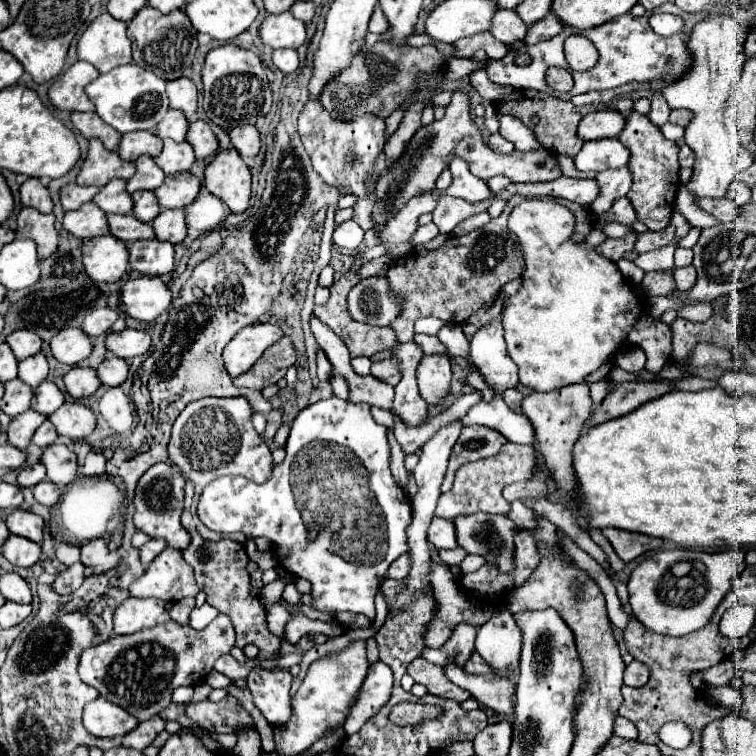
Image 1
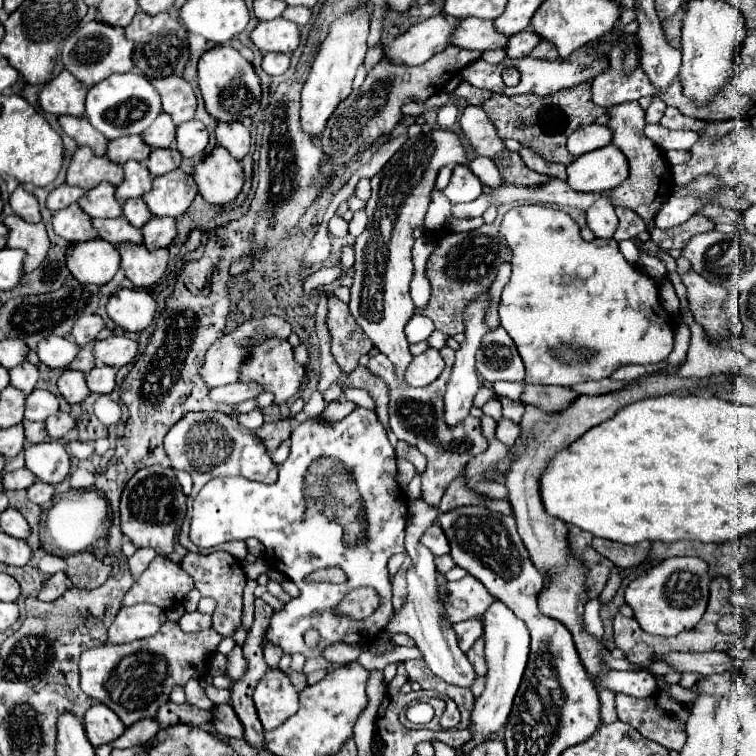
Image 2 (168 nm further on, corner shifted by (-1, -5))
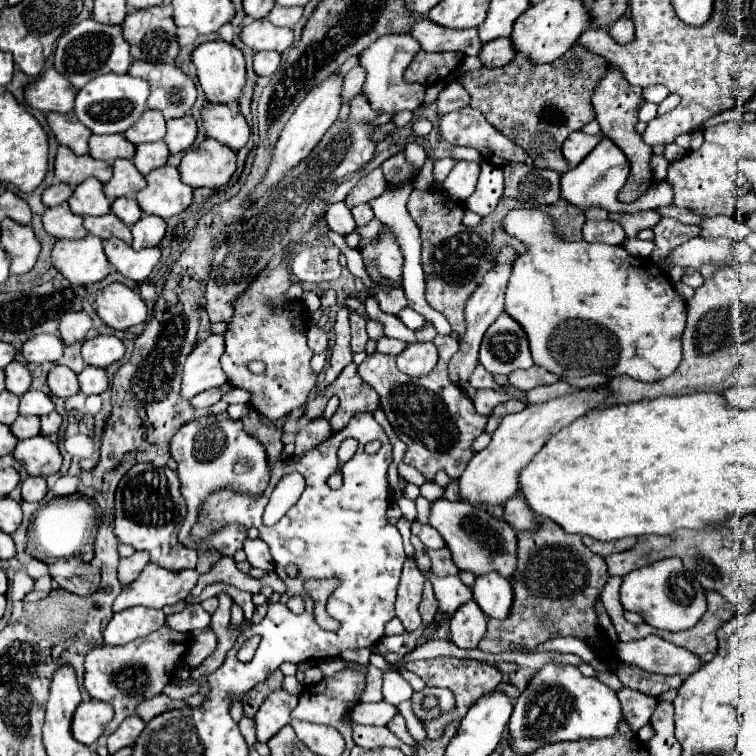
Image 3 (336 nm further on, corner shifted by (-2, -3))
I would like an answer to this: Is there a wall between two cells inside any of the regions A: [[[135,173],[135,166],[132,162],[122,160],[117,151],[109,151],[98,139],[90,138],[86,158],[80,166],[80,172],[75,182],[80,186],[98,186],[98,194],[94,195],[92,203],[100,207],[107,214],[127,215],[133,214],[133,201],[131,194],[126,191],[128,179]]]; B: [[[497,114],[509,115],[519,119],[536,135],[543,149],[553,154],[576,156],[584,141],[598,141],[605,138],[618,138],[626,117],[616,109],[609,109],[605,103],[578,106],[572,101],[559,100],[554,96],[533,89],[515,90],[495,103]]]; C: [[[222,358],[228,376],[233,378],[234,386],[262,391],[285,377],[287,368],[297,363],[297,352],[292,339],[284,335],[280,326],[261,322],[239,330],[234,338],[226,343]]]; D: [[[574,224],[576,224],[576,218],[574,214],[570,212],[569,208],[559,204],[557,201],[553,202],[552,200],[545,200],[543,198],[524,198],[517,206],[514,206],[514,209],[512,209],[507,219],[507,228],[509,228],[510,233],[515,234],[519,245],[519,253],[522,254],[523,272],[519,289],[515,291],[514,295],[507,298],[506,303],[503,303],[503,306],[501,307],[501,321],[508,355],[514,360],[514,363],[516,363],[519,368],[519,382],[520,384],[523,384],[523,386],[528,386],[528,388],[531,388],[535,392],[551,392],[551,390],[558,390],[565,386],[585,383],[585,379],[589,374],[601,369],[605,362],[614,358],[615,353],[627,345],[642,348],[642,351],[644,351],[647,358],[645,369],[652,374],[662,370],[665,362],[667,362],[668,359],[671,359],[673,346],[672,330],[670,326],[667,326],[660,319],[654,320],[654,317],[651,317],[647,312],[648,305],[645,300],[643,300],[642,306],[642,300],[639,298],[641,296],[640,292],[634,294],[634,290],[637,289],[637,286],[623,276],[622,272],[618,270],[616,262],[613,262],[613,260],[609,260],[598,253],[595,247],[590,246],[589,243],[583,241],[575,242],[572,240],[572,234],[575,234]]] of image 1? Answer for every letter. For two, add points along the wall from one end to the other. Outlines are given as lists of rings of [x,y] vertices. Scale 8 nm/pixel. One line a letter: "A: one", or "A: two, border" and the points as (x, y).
A: two, border (126, 181), (122, 177), (114, 177), (100, 188)
B: two, border (608, 109), (591, 111), (579, 120), (576, 134), (583, 141)
C: two, border (285, 335), (282, 335), (268, 346), (246, 371), (233, 379)
D: one

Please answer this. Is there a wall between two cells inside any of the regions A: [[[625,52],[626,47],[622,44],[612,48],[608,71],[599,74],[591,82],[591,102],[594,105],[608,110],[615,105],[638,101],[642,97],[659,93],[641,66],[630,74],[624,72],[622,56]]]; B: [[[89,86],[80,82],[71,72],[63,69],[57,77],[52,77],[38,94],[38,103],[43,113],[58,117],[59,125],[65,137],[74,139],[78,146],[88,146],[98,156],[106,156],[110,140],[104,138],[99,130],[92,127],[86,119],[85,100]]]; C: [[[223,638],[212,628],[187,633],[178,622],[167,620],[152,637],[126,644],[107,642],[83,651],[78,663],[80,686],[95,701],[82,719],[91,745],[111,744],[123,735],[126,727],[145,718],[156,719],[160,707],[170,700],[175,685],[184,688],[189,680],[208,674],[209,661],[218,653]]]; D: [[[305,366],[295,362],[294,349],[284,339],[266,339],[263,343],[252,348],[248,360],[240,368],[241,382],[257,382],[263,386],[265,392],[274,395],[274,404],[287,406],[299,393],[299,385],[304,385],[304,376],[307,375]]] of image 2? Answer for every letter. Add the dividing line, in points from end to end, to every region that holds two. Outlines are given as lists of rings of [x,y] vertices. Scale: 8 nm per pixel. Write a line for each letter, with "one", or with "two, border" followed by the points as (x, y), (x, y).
A: one
B: two, border (85, 116), (62, 114), (58, 118)
C: two, border (95, 701), (106, 704), (126, 726)
D: one

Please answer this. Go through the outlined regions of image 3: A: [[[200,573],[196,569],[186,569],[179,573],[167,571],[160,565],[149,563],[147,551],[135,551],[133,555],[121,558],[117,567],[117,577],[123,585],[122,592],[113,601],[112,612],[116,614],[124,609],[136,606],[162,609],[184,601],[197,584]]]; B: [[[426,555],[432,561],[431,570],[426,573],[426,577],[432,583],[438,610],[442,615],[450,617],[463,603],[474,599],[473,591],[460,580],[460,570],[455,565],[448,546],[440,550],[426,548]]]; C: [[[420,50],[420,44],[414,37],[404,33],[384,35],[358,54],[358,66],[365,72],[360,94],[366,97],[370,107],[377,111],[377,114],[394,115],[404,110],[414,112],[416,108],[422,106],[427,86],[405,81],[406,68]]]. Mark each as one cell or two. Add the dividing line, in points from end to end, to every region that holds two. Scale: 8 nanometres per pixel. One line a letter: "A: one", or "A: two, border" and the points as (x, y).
A: two, border (148, 563), (134, 580), (123, 586)
B: two, border (431, 570), (439, 576), (457, 576)
C: one

